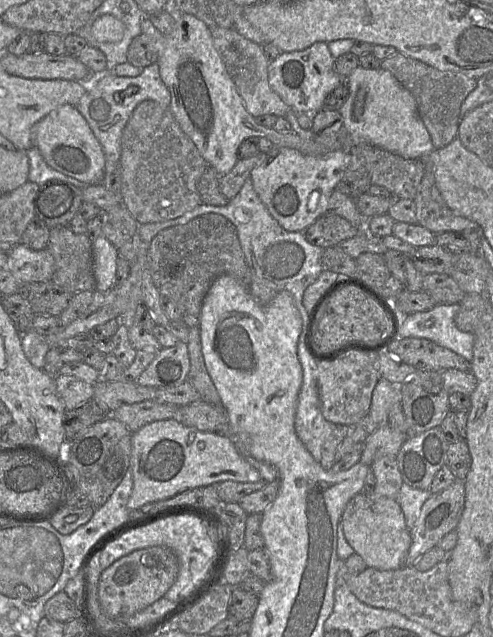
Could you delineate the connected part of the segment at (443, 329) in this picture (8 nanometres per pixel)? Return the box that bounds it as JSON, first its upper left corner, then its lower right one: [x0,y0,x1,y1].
[397,304,474,362]

